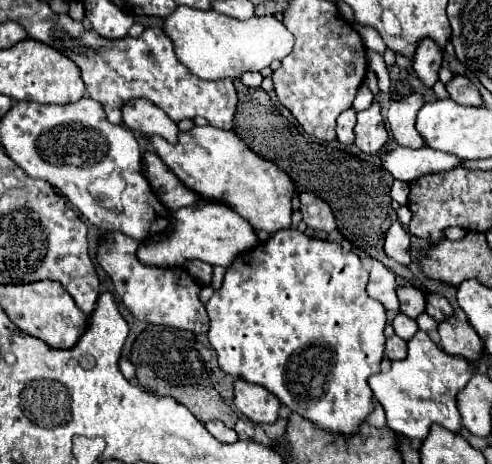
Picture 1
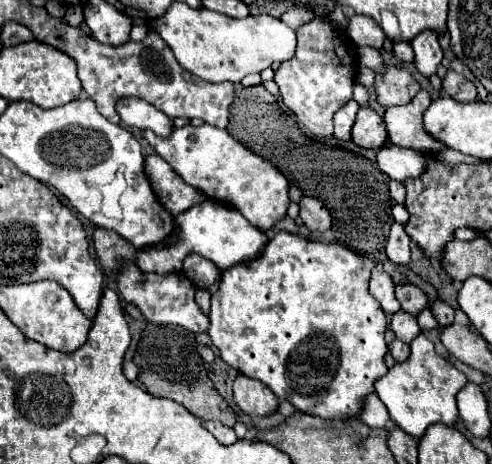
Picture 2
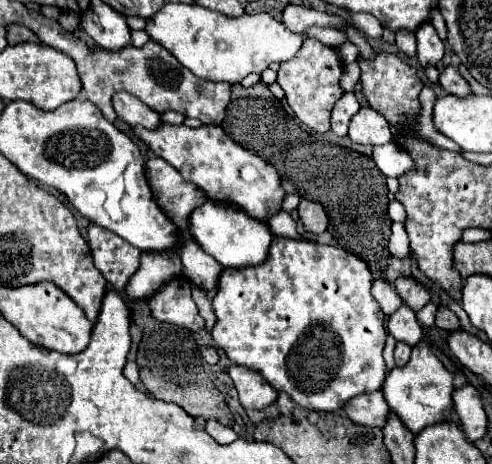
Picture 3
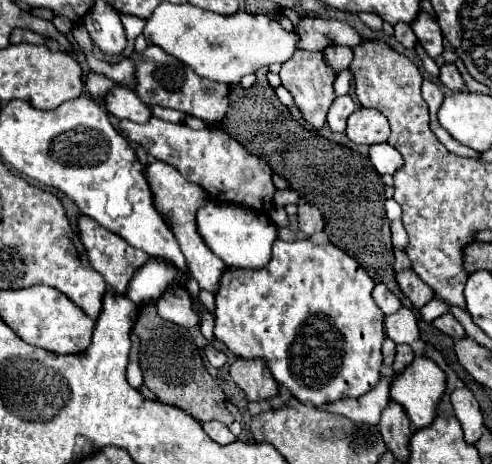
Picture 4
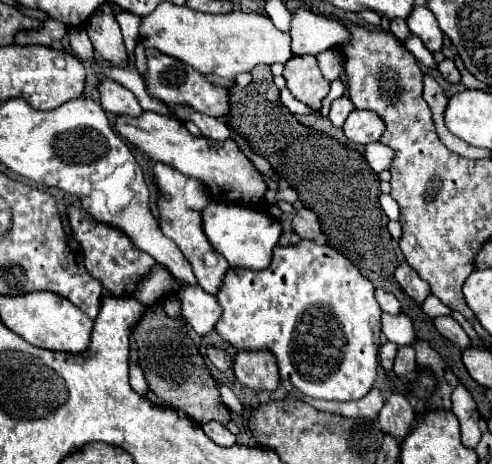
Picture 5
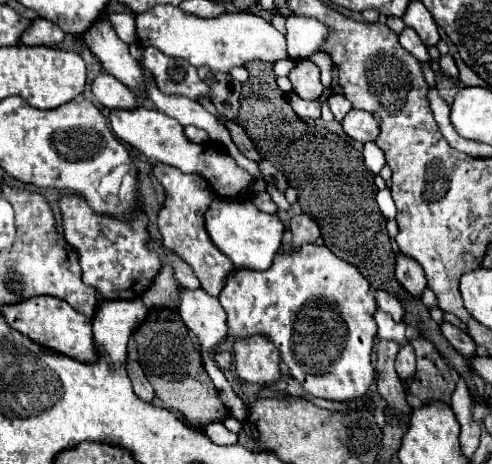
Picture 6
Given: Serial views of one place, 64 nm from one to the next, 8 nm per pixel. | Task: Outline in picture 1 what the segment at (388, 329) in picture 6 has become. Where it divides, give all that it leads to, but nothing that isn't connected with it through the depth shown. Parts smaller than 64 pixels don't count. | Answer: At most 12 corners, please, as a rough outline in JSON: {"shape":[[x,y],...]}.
{"shape":[[396,314],[394,332],[410,340],[418,332],[416,320]]}

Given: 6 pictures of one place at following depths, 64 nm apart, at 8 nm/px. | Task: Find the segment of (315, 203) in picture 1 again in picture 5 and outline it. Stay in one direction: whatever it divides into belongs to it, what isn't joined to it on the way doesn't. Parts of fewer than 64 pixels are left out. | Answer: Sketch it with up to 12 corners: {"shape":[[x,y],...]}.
{"shape":[[300,206],[292,226],[300,238],[320,236],[318,216]]}

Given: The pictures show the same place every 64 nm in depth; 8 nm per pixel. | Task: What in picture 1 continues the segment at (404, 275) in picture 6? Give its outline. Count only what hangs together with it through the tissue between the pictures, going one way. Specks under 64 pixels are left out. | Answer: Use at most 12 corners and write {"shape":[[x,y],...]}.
{"shape":[[398,288],[400,312],[418,318],[424,312],[424,292]]}

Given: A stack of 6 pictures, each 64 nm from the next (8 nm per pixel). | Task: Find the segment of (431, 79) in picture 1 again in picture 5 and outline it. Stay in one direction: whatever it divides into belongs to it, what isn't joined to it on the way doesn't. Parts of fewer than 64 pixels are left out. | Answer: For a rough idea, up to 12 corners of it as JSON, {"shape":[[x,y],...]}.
{"shape":[[414,6],[406,22],[432,54],[444,34],[428,8]]}

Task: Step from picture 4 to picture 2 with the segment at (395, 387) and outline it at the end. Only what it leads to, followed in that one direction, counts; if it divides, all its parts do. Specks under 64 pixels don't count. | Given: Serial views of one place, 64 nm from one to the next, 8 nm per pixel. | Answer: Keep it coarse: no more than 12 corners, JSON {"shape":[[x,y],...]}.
{"shape":[[420,332],[406,362],[374,382],[412,438],[454,426],[464,372]]}

